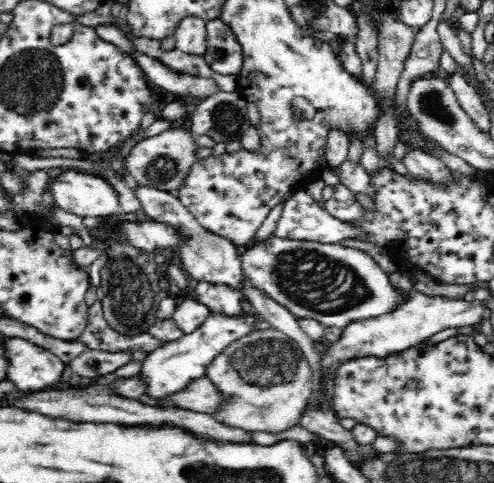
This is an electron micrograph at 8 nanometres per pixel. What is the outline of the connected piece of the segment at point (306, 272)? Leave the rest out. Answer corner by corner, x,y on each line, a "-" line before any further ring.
274,236
264,244
251,247
241,251
239,258
252,288
256,289
256,292
264,293
264,296
284,306
297,317
317,320
324,328
336,326
342,330
353,322
375,320
401,308
415,292
414,287
409,292
398,292
390,284
389,274
380,268
370,254
341,246
339,243

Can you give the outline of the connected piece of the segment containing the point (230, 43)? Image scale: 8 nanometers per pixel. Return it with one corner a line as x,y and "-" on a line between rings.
221,19
210,20
206,24
207,47
204,60
210,69
218,74
237,74
242,70
244,52
232,30

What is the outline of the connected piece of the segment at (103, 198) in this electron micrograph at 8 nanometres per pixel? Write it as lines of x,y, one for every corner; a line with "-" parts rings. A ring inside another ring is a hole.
74,168
64,169
61,176
53,178
50,182
50,194
52,194
53,202
57,208
81,217
98,217
121,213
118,195
116,195
114,187
102,175
92,172
84,172

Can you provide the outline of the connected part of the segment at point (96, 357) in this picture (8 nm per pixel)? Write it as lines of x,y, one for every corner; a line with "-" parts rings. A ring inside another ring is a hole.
86,349
80,356
70,362
70,370
76,376
92,378
96,382
100,378
106,378
108,374
131,361
131,354
124,352
107,353
104,351

